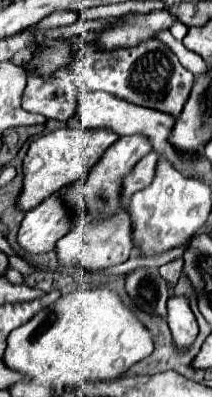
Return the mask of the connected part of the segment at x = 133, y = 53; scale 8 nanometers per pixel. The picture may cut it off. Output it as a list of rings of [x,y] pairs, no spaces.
[[[74,37],[72,41],[78,49],[78,55],[72,65],[58,69],[48,79],[28,77],[22,105],[30,113],[40,113],[46,119],[68,121],[78,109],[80,95],[94,93],[94,91],[106,91],[128,103],[158,109],[174,117],[182,113],[182,107],[194,85],[194,75],[180,65],[178,57],[162,41],[148,39],[136,47],[116,49],[112,53],[94,51],[90,47],[90,39],[86,37]]]

